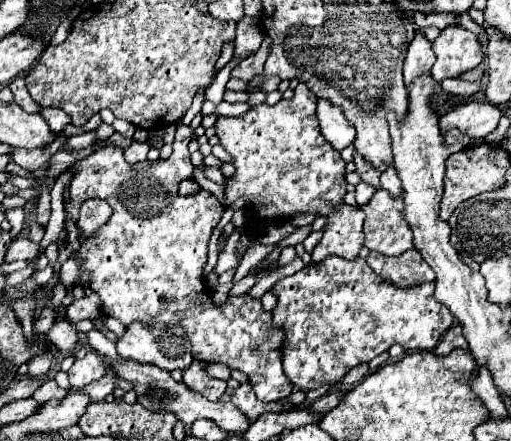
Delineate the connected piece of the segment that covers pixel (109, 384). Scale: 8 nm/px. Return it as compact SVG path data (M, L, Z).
M108 373L102 379L96 379L94 383L90 383L88 387L84 387L84 389L72 389L72 391L88 393L94 401L104 401L106 395L110 395L116 389L116 381L118 381L118 375L116 373Z

